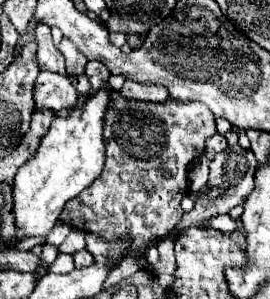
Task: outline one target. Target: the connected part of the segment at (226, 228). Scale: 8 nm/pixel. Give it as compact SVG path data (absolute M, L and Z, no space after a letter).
M227 214L225 216L215 216L209 222L205 222L203 226L205 228L215 228L215 230L221 230L221 232L233 232L237 228L235 220L231 220Z

